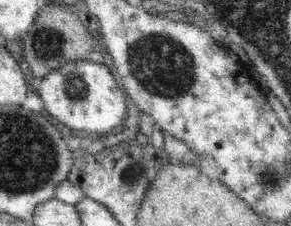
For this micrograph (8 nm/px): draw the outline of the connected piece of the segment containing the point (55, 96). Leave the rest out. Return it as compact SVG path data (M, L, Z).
M93 58L69 61L34 84L35 92L43 100L45 109L59 123L73 129L75 134L85 135L79 131L105 133L119 127L125 119L125 108L129 102L125 92L119 89L109 68Z

